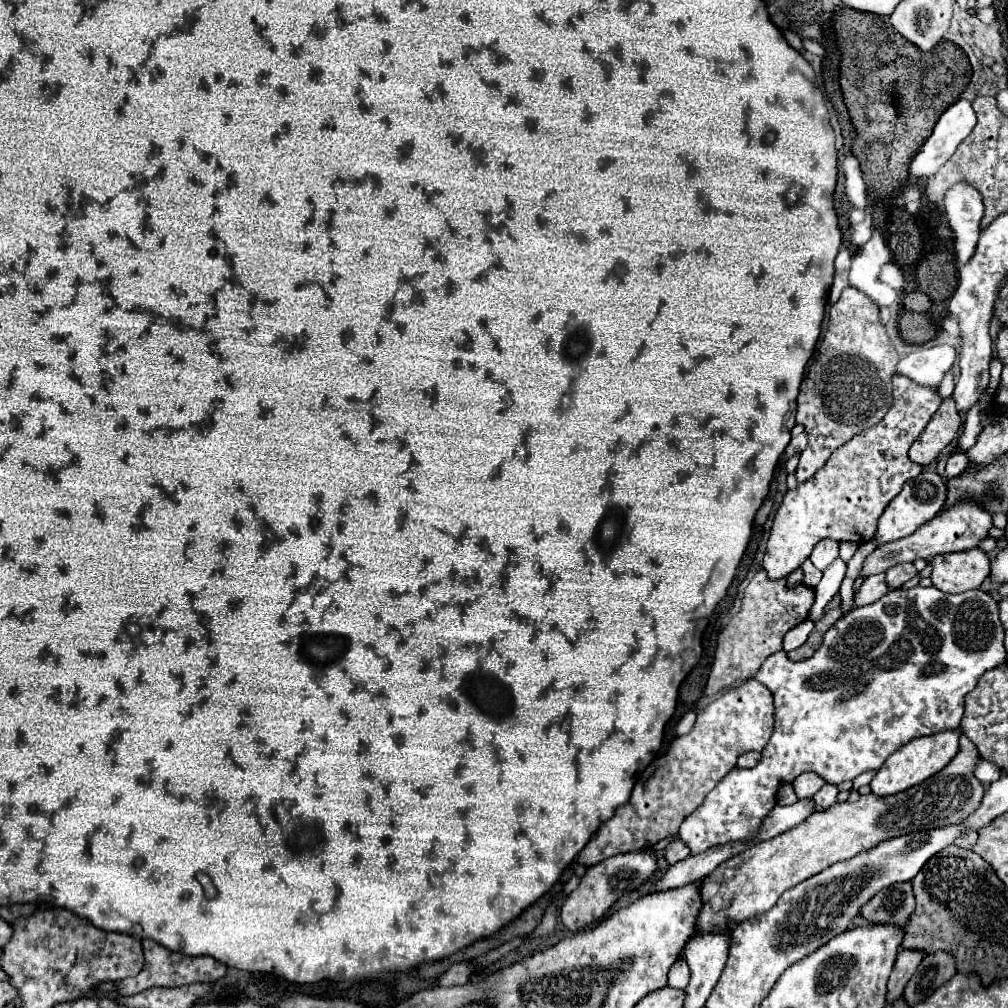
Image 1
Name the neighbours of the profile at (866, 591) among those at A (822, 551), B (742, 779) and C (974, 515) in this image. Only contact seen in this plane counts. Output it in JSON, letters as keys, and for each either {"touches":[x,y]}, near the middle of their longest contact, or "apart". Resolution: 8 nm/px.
{"A":"apart","B":{"touches":[871,602]},"C":{"touches":[874,574]}}

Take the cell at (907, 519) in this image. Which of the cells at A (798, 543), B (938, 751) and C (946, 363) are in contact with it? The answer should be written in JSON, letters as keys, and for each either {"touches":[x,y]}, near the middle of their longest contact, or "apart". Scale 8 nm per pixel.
{"A":{"touches":[892,499]},"B":"apart","C":"apart"}

